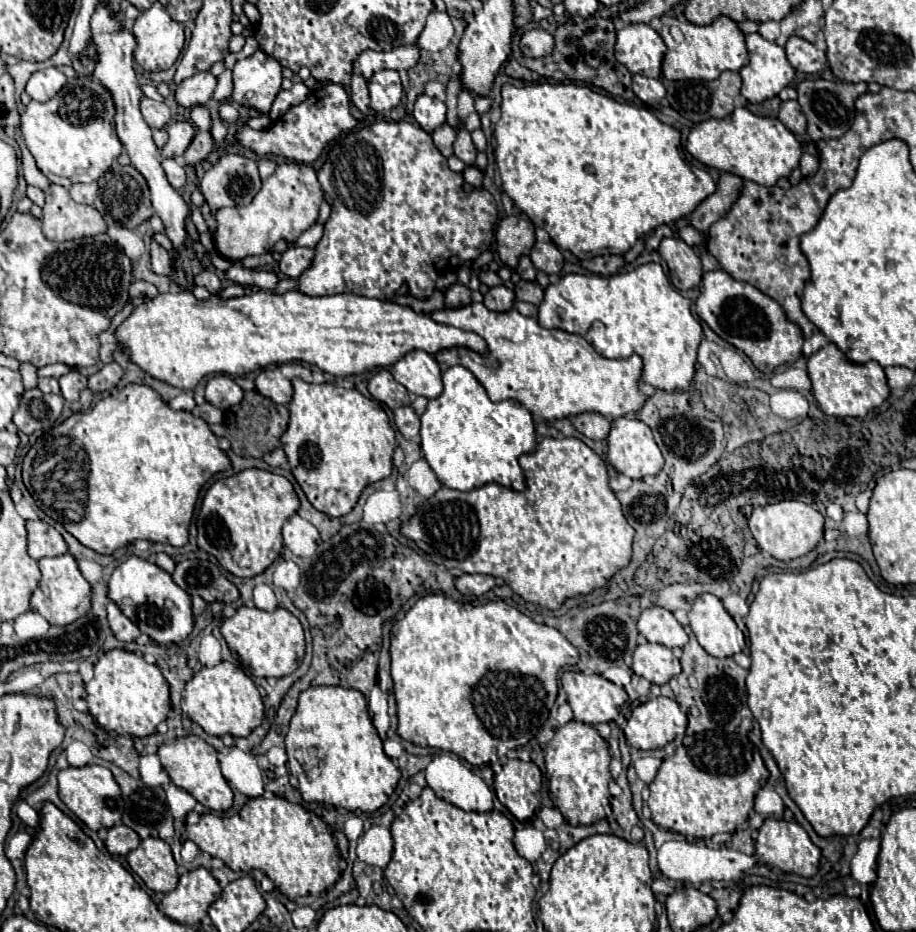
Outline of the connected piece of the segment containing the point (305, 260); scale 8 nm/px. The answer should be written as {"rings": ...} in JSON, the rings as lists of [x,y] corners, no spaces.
{"rings":[[[293,245],[283,253],[283,257],[279,261],[279,269],[283,275],[287,275],[291,279],[299,279],[301,273],[313,265],[313,255],[315,255],[315,247]]]}

